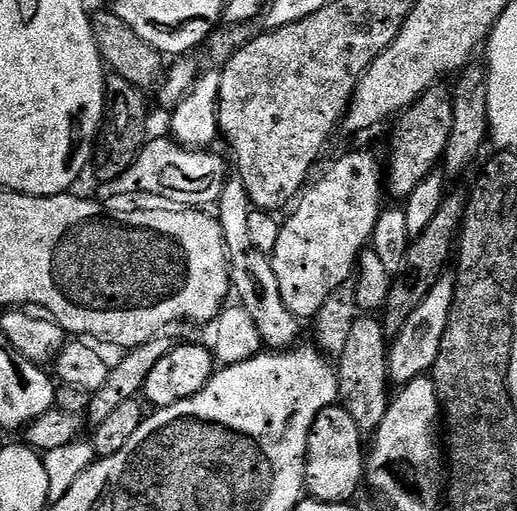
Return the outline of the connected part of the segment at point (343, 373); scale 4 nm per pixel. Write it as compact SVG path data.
M364 314L354 322L346 341L346 350L342 350L338 358L338 404L346 410L346 414L350 414L350 418L354 418L354 422L358 422L361 434L371 434L378 430L390 403L388 346L383 323L375 315Z

